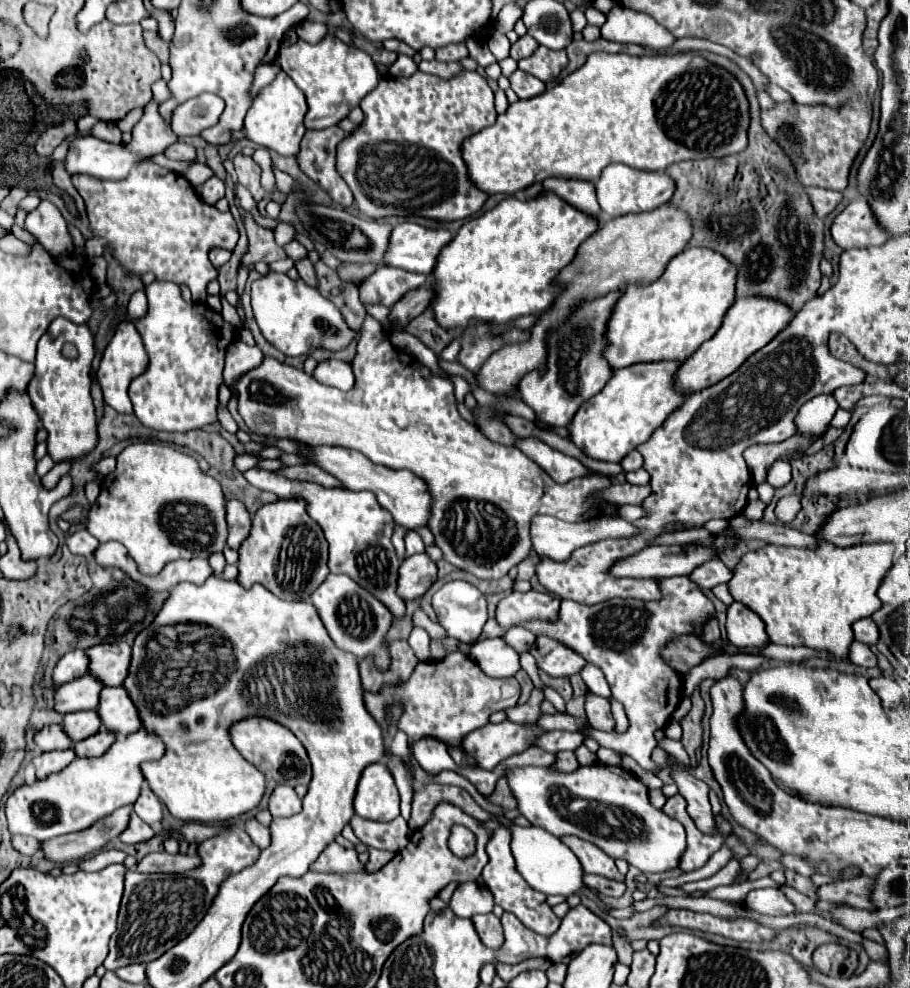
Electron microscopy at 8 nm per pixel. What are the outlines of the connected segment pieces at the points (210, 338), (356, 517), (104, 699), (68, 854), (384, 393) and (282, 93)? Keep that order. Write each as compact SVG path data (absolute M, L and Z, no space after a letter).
M153 281L145 287L149 309L143 317L135 319L135 327L143 339L145 351L149 355L149 365L141 377L135 377L129 387L129 399L133 403L135 415L145 427L157 429L157 431L189 431L189 429L201 429L209 423L217 421L217 395L219 387L223 385L223 369L225 369L225 353L229 343L235 339L233 325L225 323L221 313L215 313L207 305L193 305L183 301L177 303L175 295L181 295L175 283L167 281Z
M265 469L245 471L245 479L265 491L275 493L279 499L303 499L307 503L307 513L325 533L329 541L329 569L331 573L345 573L379 601L383 601L395 617L405 613L405 601L395 593L399 557L391 543L393 535L393 517L379 505L373 493L367 491L349 491L345 487L323 487L307 481L289 481Z
M103 687L97 713L107 731L127 737L141 729L135 705L131 705L131 699L127 697L127 691L123 687Z
M131 805L127 809L117 809L115 813L111 813L111 817L105 817L103 821L99 821L99 825L93 825L83 833L71 833L67 837L57 837L41 843L41 851L45 859L57 861L57 863L83 859L103 849L113 837L123 833L123 829L129 823L131 811L133 811Z
M369 313L361 325L357 353L351 367L357 377L355 385L351 391L341 391L315 381L305 371L279 363L273 357L265 357L259 369L245 373L245 377L239 379L239 413L257 435L273 435L279 439L291 437L307 445L339 445L357 449L379 465L387 465L389 469L409 469L419 479L427 481L425 485L433 497L427 527L435 537L435 545L443 551L443 559L457 569L487 581L501 579L511 567L519 565L529 555L533 545L529 527L535 515L553 515L563 521L583 523L587 513L603 513L605 505L611 503L597 497L597 491L611 485L609 477L599 474L583 479L577 477L559 485L547 475L545 469L523 455L517 447L499 445L487 439L475 425L467 423L459 415L453 397L453 381L449 377L435 375L409 353L395 349L387 337L383 337L381 323Z
M279 71L275 81L267 85L253 101L251 109L245 115L245 133L247 137L267 149L273 149L281 155L297 155L299 153L299 143L305 133L303 117L307 113L307 101L301 93L301 89L287 77L287 73Z

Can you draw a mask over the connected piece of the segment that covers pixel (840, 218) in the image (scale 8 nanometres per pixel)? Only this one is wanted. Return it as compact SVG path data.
M863 197L853 199L833 221L831 225L833 241L843 249L863 249L873 245L883 245L887 235L877 227L873 213L863 201Z

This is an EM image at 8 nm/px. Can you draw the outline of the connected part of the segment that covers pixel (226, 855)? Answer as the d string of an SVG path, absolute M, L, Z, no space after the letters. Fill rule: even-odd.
M227 825L217 835L201 841L197 845L197 855L201 865L185 873L143 875L137 871L127 871L125 893L117 921L119 929L115 931L115 937L111 937L109 955L103 963L105 969L115 971L131 963L155 961L173 945L183 941L205 917L207 909L219 893L221 883L229 875L251 867L259 859L259 847L241 827Z

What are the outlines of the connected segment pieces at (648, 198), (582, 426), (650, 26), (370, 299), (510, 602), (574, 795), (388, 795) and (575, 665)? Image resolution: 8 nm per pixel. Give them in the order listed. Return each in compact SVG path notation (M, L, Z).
M609 165L595 181L595 191L603 213L619 217L627 213L645 213L665 205L675 191L675 183L665 173L635 173L635 169L627 169L627 165Z
M659 361L615 371L611 381L607 381L595 397L583 403L571 419L567 427L571 443L575 443L591 459L619 463L629 451L647 441L667 415L685 401L685 395L673 391L673 377L677 369L679 363Z
M615 5L607 13L607 21L601 27L601 37L609 41L647 45L653 49L667 49L677 41L651 15L627 9L623 5Z
M379 267L359 285L359 299L363 305L393 307L405 293L427 283L427 275L409 273L395 267Z
M533 589L529 593L513 591L511 595L499 601L497 623L505 631L519 627L531 619L553 623L559 617L559 605L561 605L561 599L557 599L551 593L539 593Z
M595 763L575 773L555 773L547 767L519 767L507 771L507 781L517 797L519 811L555 837L575 835L601 847L613 859L623 859L641 873L677 869L687 849L685 829L679 821L649 803L647 785L623 767Z
M373 763L363 771L355 795L355 813L361 817L377 815L377 819L369 817L373 821L391 821L399 817L399 793L383 763Z
M537 637L531 647L531 655L537 659L539 669L553 677L571 677L579 673L587 663L577 651L573 651L565 643L547 637Z

